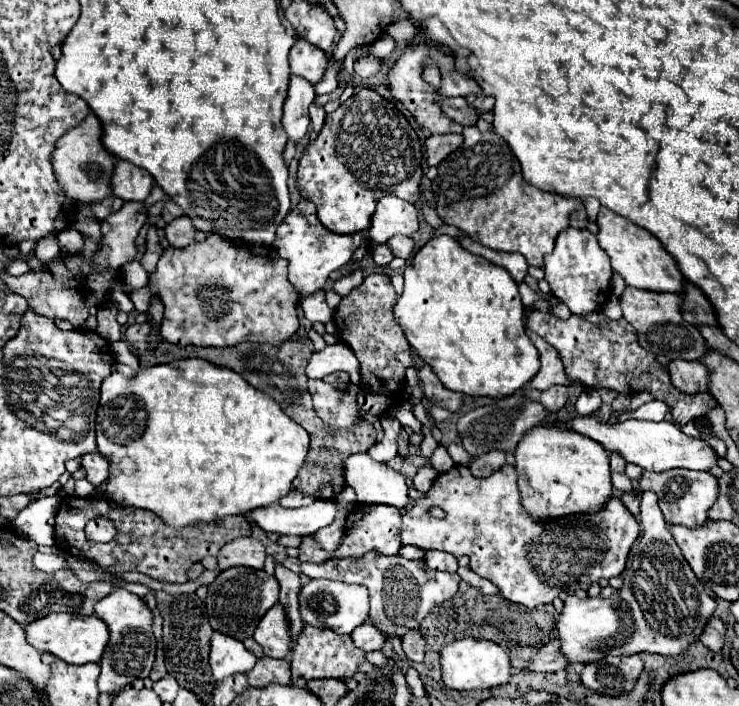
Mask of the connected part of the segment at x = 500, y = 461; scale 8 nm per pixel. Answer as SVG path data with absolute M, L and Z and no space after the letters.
M492 451L492 453L486 453L484 457L474 457L472 463L470 463L470 471L472 471L472 475L478 475L478 477L482 475L482 477L486 477L486 475L490 475L492 471L500 469L500 465L504 465L504 463L506 463L504 453Z

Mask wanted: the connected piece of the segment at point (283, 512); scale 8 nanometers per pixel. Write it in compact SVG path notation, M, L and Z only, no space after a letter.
M316 499L312 505L286 509L278 503L254 509L246 517L262 527L268 533L282 533L282 535L312 535L318 529L330 525L336 519L338 501L330 499Z

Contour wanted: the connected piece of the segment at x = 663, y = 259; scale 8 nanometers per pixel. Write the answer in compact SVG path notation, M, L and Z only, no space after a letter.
M602 207L598 213L598 243L608 253L612 261L612 269L618 271L630 287L656 291L656 293L682 293L686 279L676 265L676 259L662 247L662 243L642 227L634 225L632 221L616 215L614 211Z

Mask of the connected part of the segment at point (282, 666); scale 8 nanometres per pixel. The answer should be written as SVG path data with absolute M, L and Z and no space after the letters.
M264 655L258 659L254 669L246 677L248 677L250 687L266 687L270 683L288 685L290 683L290 661Z

